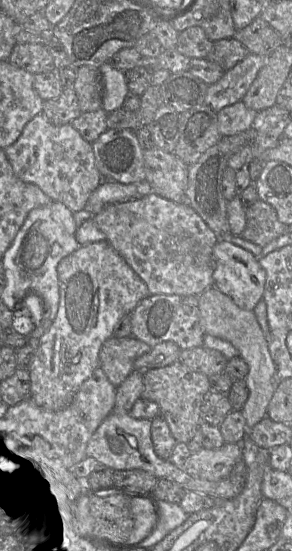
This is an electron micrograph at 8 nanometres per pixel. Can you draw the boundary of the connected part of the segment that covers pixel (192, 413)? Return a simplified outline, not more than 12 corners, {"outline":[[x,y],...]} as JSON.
{"outline":[[177,362],[143,372],[178,443],[201,423],[210,379]]}

